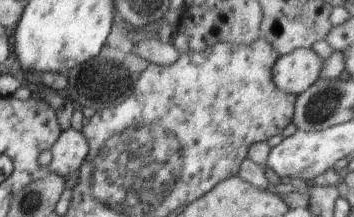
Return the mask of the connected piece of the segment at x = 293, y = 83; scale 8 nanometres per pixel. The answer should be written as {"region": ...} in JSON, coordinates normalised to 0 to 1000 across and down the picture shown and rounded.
{"region":[[[842,221],[791,258],[768,313],[788,415],[831,438],[862,424],[901,355],[915,276],[879,221]]]}

